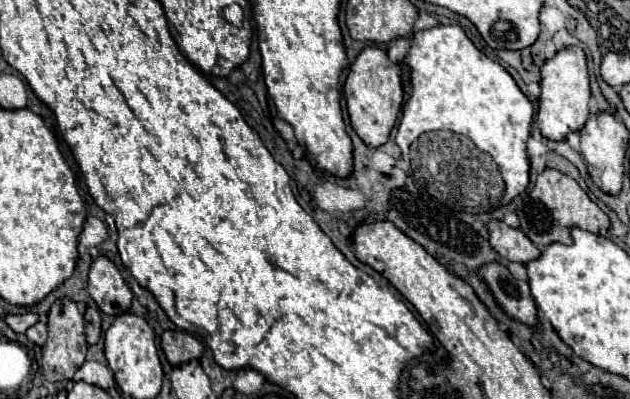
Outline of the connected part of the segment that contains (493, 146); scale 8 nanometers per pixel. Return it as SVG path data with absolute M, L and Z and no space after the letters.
M439 25L417 31L405 63L411 67L413 93L403 109L403 119L397 129L397 145L403 153L405 165L411 163L419 189L447 207L467 213L489 213L519 197L529 185L531 161L527 155L527 139L531 137L533 105L517 87L515 79L497 61L483 55L459 25Z

